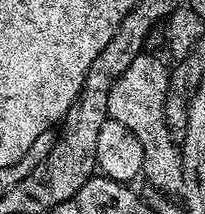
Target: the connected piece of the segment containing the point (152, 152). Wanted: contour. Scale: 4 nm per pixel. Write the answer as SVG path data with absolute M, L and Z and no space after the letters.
M144 54L133 58L125 74L116 78L109 90L107 115L121 122L121 126L129 126L129 130L137 134L137 142L141 142L141 150L145 150L142 175L147 176L148 182L167 192L163 194L179 194L183 191L183 154L165 122L165 102L170 81L168 65L163 65L157 57Z

